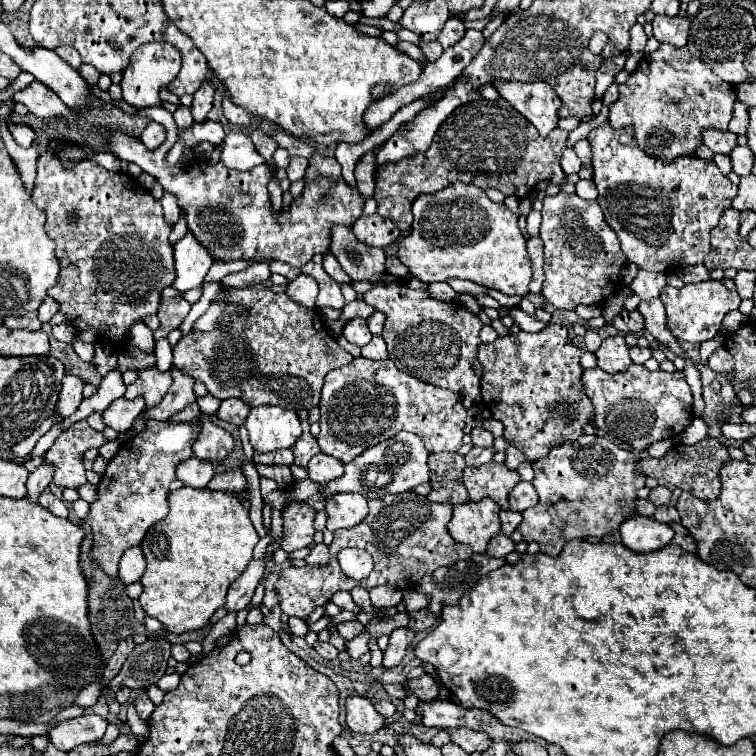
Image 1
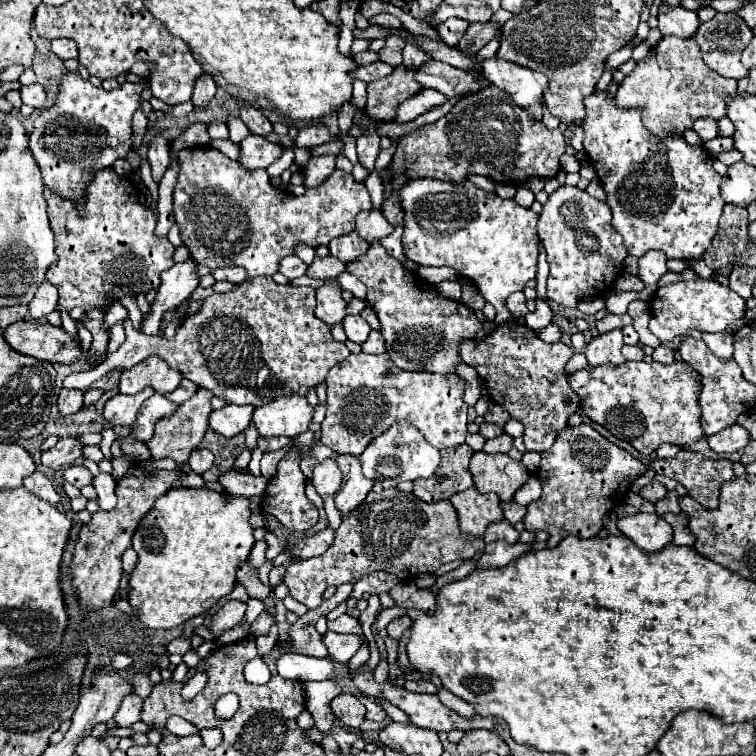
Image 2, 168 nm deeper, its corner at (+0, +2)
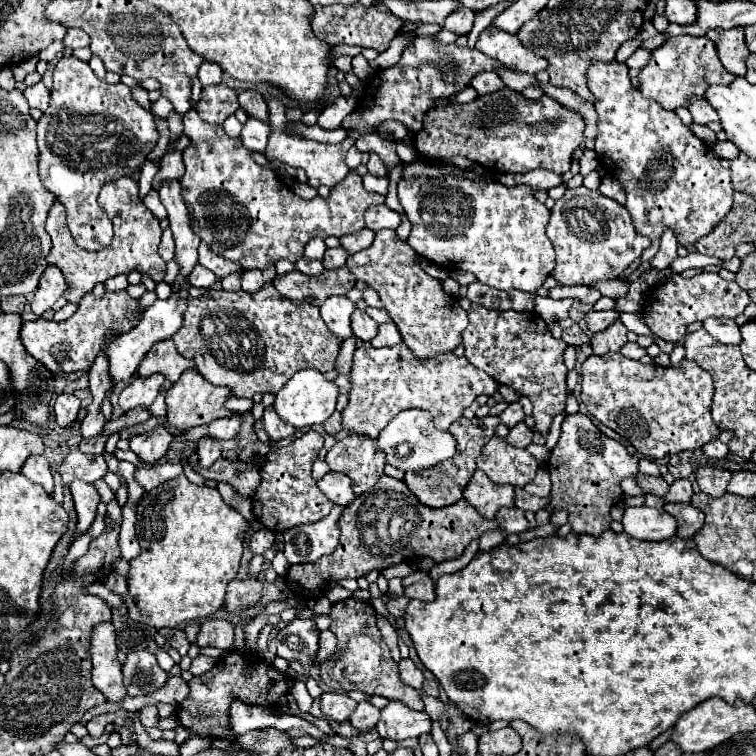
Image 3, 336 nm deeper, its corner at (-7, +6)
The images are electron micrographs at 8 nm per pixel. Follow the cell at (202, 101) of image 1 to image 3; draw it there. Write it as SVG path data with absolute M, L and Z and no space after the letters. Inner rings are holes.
M202 62L200 70L198 70L198 78L200 78L202 86L220 84L222 82L222 68L220 66L214 66L212 62Z

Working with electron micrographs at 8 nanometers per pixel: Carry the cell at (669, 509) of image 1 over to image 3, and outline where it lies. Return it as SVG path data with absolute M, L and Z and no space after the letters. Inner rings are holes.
M678 478L678 480L670 486L668 494L664 496L664 502L690 502L692 494L694 494L694 492L692 492L690 480L688 480L688 478Z

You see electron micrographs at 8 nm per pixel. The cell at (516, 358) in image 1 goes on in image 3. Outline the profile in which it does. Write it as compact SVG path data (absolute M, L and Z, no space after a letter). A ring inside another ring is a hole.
M472 304L468 310L468 326L462 332L462 344L466 348L466 358L486 374L490 374L498 384L506 384L528 396L534 404L536 430L548 434L552 418L564 410L568 396L566 390L566 366L564 350L566 342L556 340L550 334L548 324L536 312L514 312L514 310L488 310L484 306Z

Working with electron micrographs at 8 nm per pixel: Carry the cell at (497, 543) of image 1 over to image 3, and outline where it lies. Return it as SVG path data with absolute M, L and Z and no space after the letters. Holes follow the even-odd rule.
M502 508L496 514L496 520L500 524L502 530L506 530L508 534L518 534L522 530L528 530L528 520L524 518L524 510L518 508Z

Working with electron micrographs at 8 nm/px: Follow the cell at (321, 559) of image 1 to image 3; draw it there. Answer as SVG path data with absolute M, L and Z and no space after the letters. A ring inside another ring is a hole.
M334 506L330 514L314 524L294 526L284 532L284 556L288 564L306 564L316 562L322 556L328 556L338 546L338 518L342 514L342 506Z

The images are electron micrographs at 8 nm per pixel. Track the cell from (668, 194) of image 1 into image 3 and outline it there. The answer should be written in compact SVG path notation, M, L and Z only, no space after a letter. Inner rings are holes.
M594 62L588 70L588 88L594 94L596 112L598 112L598 136L594 150L600 164L614 176L626 190L626 210L632 216L636 232L658 240L666 226L672 226L678 234L682 246L694 244L698 238L712 232L712 228L730 212L732 208L732 176L730 170L722 168L718 156L706 146L694 132L682 124L676 112L662 108L652 98L642 98L642 92L630 84L628 66L620 62Z

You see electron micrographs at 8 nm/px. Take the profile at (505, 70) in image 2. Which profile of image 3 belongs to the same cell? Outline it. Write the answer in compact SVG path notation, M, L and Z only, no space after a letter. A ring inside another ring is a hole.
M488 26L478 42L476 48L486 56L502 62L510 70L520 70L526 74L536 74L538 70L546 70L548 62L534 54L530 48L522 48L516 34L506 34L496 26Z

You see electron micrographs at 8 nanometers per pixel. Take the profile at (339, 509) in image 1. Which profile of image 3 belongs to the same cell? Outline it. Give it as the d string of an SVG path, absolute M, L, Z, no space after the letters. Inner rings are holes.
M350 434L336 442L332 450L328 450L326 462L330 462L330 470L352 478L352 488L358 496L362 492L368 492L384 474L386 458L382 450L376 448L376 442L372 438Z

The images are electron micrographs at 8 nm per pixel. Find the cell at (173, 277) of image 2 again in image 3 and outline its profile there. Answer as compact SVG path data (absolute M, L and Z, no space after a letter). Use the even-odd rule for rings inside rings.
M184 280L182 284L182 290L180 294L172 294L168 300L156 300L144 314L142 314L142 320L138 322L136 328L132 328L130 332L126 334L120 334L118 338L114 338L106 350L104 350L104 356L108 360L108 376L114 380L114 382L126 382L130 380L136 370L138 370L138 364L142 362L142 358L146 356L146 352L152 348L154 342L158 340L168 340L176 334L176 330L182 326L182 312L186 310L186 296L188 296L188 282Z

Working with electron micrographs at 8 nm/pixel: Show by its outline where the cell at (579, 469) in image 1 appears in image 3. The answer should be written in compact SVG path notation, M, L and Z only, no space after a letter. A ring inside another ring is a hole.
M576 412L568 414L562 422L562 434L548 460L548 472L552 478L552 504L546 508L568 510L568 522L576 534L592 534L610 528L610 508L620 504L622 490L620 480L638 474L638 458L632 456L620 442L604 436L588 416Z

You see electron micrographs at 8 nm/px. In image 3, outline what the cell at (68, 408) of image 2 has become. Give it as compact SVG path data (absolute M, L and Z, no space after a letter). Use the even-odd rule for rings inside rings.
M60 394L54 402L54 420L58 422L58 426L68 426L76 420L76 414L80 410L80 400L74 394Z

